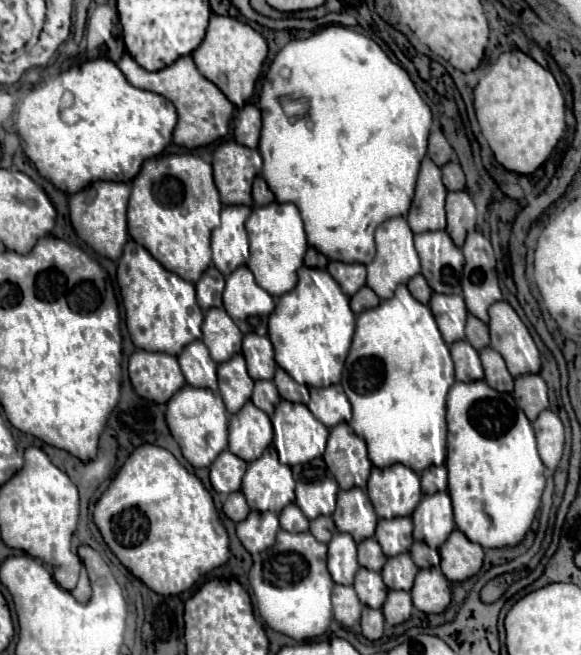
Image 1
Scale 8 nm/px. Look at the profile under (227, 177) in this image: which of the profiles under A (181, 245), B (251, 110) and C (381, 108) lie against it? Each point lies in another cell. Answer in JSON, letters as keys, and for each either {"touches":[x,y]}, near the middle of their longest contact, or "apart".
{"A":{"touches":[214,183]},"B":{"touches":[242,144]},"C":{"touches":[261,160]}}

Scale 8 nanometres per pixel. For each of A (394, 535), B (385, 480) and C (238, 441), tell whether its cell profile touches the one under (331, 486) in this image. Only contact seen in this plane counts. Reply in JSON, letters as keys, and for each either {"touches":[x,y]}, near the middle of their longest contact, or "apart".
{"A":"apart","B":"apart","C":"apart"}

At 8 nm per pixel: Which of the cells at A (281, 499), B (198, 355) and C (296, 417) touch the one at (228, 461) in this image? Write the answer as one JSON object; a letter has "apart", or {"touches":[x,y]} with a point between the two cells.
{"A":{"touches":[243,477]},"B":"apart","C":"apart"}

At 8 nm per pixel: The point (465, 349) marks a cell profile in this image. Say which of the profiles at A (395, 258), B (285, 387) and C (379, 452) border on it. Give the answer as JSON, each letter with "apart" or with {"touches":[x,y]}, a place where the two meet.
{"A":"apart","B":"apart","C":{"touches":[453,363]}}

